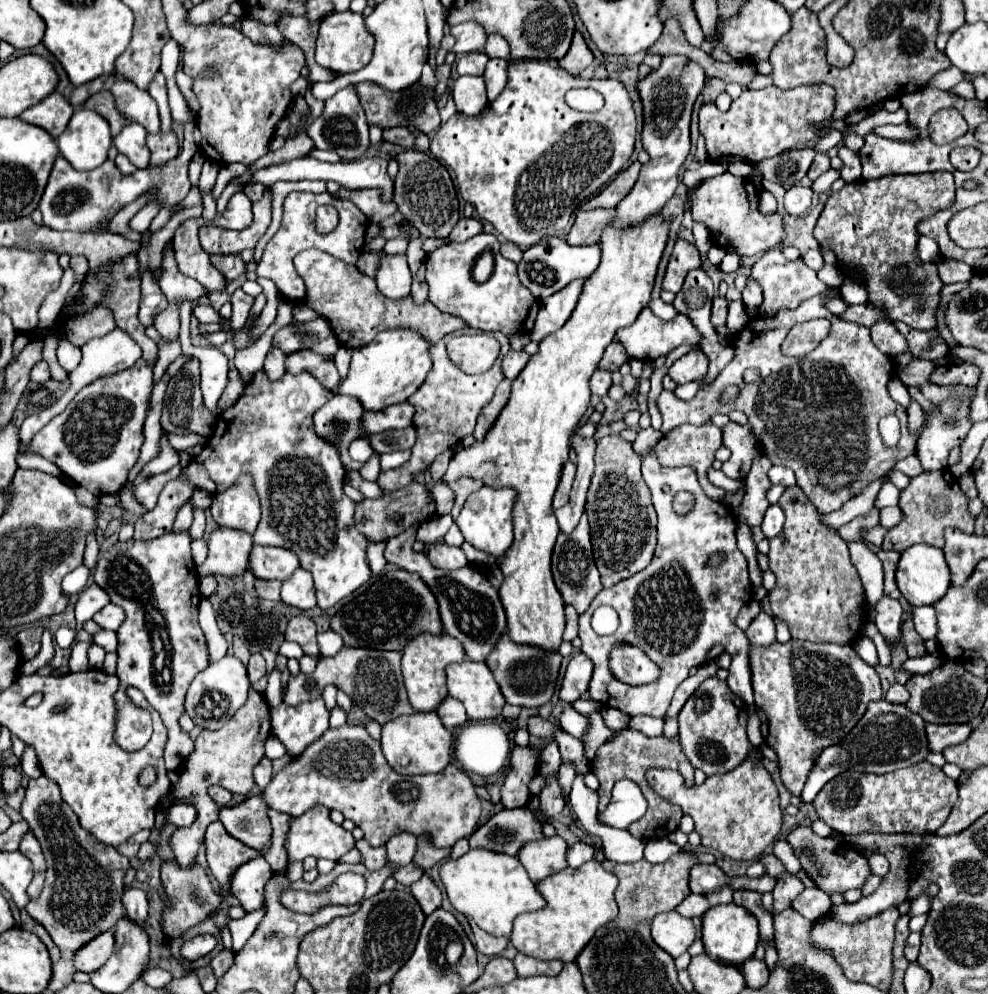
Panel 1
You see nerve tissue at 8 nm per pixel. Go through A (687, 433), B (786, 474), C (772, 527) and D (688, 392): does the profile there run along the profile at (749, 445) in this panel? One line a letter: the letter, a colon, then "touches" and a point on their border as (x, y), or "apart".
A: touches (721, 437)
B: apart
C: apart
D: apart

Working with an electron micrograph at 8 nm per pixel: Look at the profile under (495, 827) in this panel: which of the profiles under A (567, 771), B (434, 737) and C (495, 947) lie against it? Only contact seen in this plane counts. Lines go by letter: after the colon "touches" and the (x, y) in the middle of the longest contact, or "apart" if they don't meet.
A: apart
B: apart
C: apart

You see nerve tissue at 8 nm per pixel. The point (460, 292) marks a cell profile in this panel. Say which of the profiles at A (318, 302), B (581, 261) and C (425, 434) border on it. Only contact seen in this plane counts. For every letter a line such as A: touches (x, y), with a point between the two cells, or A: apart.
A: touches (447, 313)
B: touches (524, 284)
C: touches (501, 332)

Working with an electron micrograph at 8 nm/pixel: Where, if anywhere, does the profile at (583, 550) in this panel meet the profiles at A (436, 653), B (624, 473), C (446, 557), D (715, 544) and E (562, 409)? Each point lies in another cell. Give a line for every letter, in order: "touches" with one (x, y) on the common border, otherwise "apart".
A: apart
B: touches (592, 551)
C: apart
D: touches (592, 602)
E: touches (551, 571)

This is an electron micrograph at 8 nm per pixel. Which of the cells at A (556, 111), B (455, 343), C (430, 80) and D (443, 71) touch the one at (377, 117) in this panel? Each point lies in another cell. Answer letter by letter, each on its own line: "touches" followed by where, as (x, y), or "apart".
A: touches (436, 130)
B: apart
C: touches (425, 85)
D: touches (434, 96)

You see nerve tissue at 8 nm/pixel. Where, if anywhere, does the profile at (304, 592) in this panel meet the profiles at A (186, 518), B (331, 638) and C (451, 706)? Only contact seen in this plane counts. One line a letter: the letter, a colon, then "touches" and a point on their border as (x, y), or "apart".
A: apart
B: apart
C: apart

